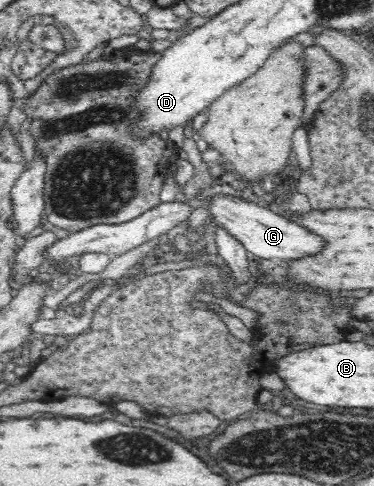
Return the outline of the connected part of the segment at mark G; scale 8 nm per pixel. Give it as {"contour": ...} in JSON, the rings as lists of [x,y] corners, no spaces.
{"contour":[[[222,189],[211,198],[209,206],[211,217],[221,227],[235,235],[237,240],[243,242],[247,252],[259,258],[281,258],[281,260],[303,260],[315,254],[321,254],[327,246],[327,240],[323,236],[317,236],[315,232],[307,230],[305,225],[289,219],[288,213],[276,213],[270,208],[241,200],[240,196],[227,189]]]}

